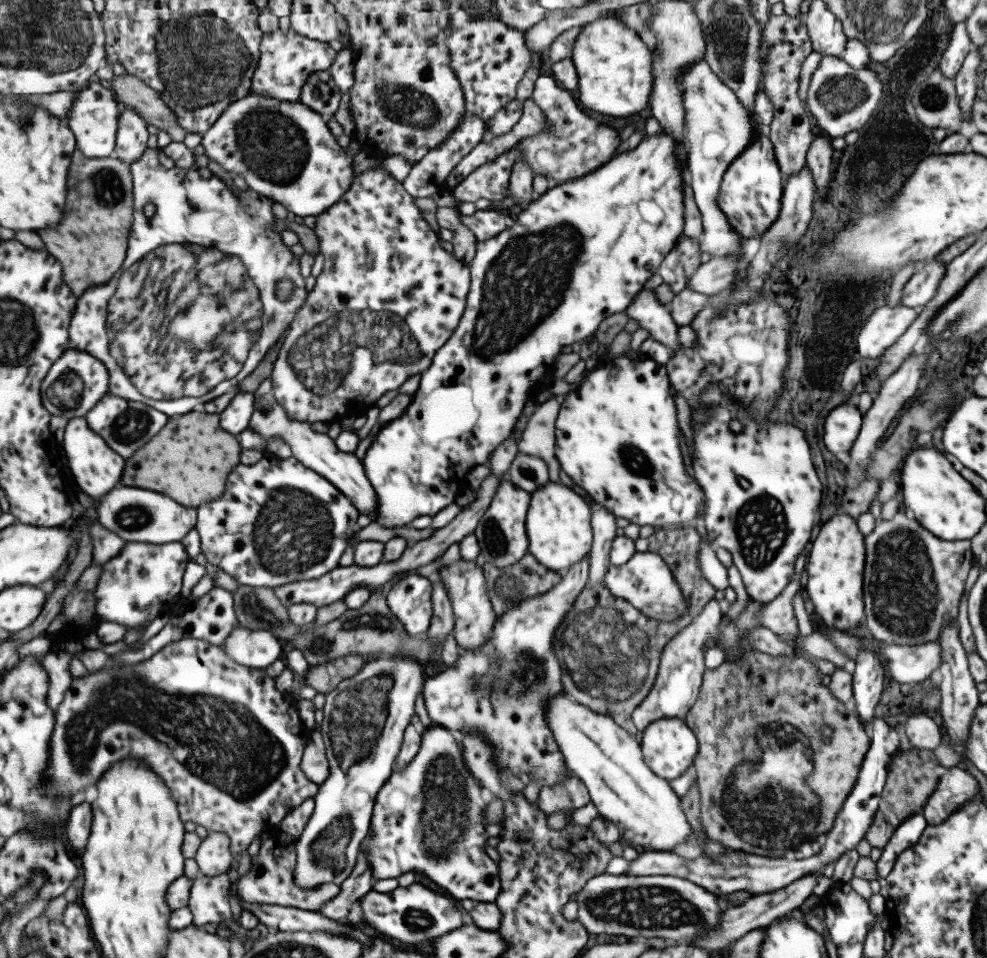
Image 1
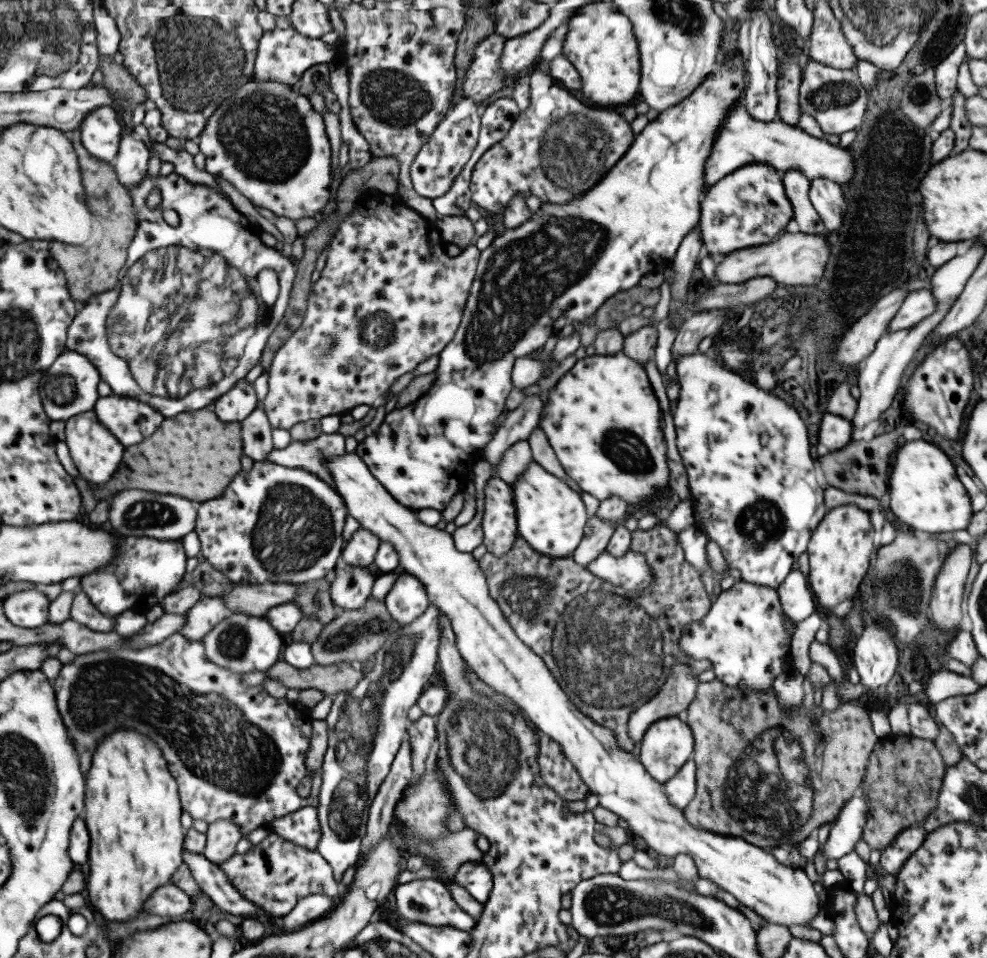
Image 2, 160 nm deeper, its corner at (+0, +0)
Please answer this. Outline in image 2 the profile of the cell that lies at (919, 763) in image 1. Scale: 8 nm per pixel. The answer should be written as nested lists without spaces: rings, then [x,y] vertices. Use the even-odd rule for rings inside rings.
[[[893,735],[879,740],[871,750],[864,777],[867,814],[862,830],[862,839],[870,849],[882,851],[906,828],[921,825],[928,813],[937,806],[937,797],[944,777],[945,764],[941,760],[934,743],[929,740],[913,738],[913,735]]]

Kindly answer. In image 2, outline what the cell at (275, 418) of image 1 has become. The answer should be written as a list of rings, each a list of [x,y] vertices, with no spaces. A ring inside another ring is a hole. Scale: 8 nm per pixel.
[[[344,452],[339,456],[322,454],[320,464],[321,472],[329,474],[332,478],[333,486],[346,506],[346,512],[359,523],[361,528],[375,534],[380,541],[391,543],[398,556],[398,570],[414,576],[423,585],[429,604],[434,605],[449,619],[455,647],[469,669],[493,691],[504,694],[512,700],[541,734],[547,735],[557,744],[563,758],[575,767],[583,784],[588,786],[589,792],[597,796],[598,805],[614,812],[620,818],[620,824],[625,827],[633,842],[653,855],[674,857],[677,854],[685,854],[690,856],[699,878],[705,878],[727,894],[731,894],[737,902],[762,916],[766,924],[773,923],[786,927],[793,924],[805,926],[811,918],[817,916],[820,910],[818,896],[803,870],[781,865],[768,853],[768,850],[753,846],[743,841],[741,837],[715,834],[687,824],[682,811],[671,806],[666,795],[663,794],[662,783],[651,778],[640,764],[636,750],[627,752],[619,749],[612,730],[599,726],[597,722],[593,722],[575,708],[575,705],[555,683],[544,660],[535,656],[535,652],[531,652],[515,636],[494,599],[490,597],[484,574],[478,567],[478,561],[471,557],[471,553],[459,552],[454,547],[452,536],[443,529],[418,521],[416,513],[406,506],[401,506],[377,482],[359,455],[354,452]]]

